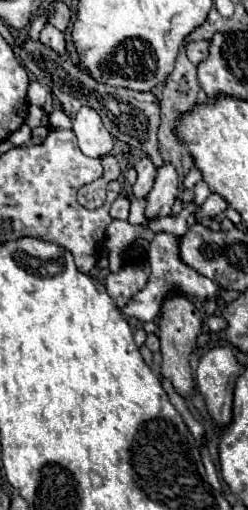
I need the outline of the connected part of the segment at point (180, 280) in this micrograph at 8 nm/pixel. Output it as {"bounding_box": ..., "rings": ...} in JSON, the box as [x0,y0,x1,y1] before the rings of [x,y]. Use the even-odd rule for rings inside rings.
{"bounding_box":[123,234,221,322],"rings":[[[157,234],[153,238],[153,242],[149,244],[147,260],[149,260],[149,266],[151,266],[149,282],[129,302],[129,306],[123,308],[123,312],[127,316],[139,318],[141,322],[153,322],[161,316],[161,306],[169,296],[183,296],[191,302],[199,300],[201,304],[205,304],[209,298],[219,298],[219,294],[221,294],[221,288],[213,280],[197,274],[193,268],[189,268],[187,264],[181,262],[181,258],[179,258],[179,236],[175,236],[175,234]]]}

